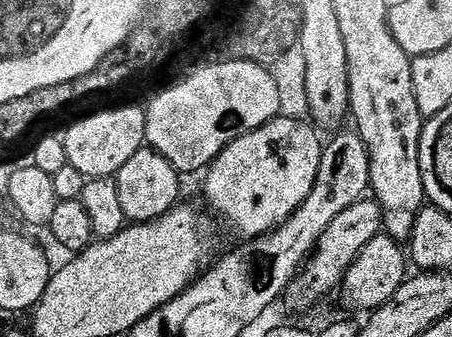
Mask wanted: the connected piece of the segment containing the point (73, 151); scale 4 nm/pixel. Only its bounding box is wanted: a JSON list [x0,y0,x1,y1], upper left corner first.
[62,105,146,179]

